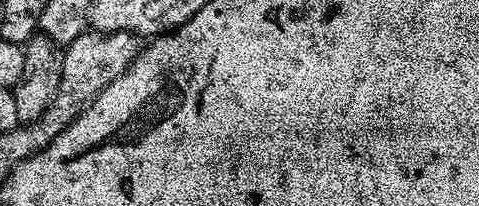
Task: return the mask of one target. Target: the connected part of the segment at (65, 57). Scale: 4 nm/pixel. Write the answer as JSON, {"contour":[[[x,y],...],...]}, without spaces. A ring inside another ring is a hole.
{"contour":[[[109,31],[95,33],[92,36],[92,39],[84,37],[73,41],[62,52],[63,92],[61,103],[63,99],[63,108],[59,111],[60,124],[72,123],[94,96],[106,89],[114,79],[121,77],[121,73],[127,71],[127,66],[138,57],[141,50],[140,36],[130,31]]]}

